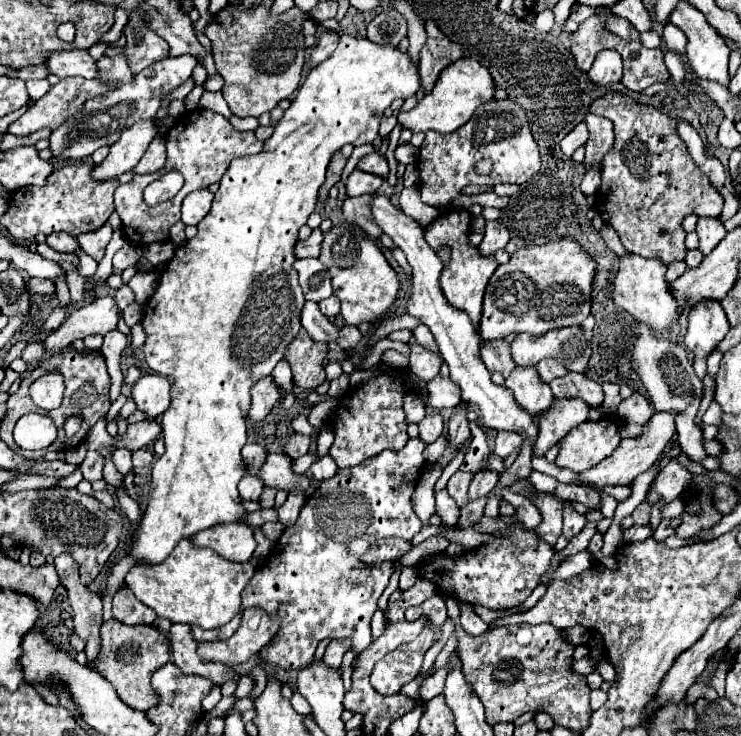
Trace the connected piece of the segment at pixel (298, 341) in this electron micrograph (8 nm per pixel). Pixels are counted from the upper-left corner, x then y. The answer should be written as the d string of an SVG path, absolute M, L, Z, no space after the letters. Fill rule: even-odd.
M304 328L294 336L294 340L286 346L284 358L294 374L294 386L302 390L314 390L318 384L326 380L324 360L328 354L326 342L314 342Z

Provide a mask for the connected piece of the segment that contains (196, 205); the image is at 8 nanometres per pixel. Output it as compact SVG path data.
M210 190L190 192L182 202L182 222L186 226L196 226L210 212L212 198L214 194Z

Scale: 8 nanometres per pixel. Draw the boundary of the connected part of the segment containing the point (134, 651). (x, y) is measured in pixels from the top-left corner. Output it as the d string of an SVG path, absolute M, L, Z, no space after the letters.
M108 620L100 630L102 648L94 662L100 672L118 692L118 696L136 710L150 710L158 704L158 694L150 686L152 674L170 660L170 642L154 626L126 626L118 620Z

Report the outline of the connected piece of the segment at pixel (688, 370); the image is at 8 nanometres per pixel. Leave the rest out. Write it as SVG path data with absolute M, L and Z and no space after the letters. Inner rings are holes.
M638 324L638 334L634 340L632 350L632 364L636 362L636 374L646 386L648 398L656 410L678 410L678 444L682 452L692 458L694 462L700 462L706 458L704 446L702 446L702 428L694 424L694 416L698 412L698 404L702 398L702 380L696 376L692 368L692 356L690 352L672 340L660 340L654 338L652 330L646 324Z

